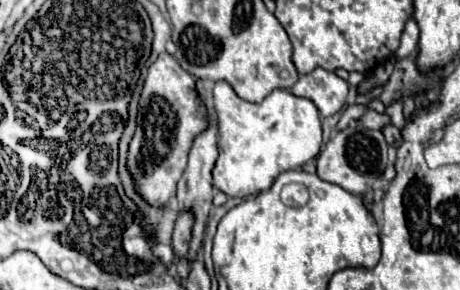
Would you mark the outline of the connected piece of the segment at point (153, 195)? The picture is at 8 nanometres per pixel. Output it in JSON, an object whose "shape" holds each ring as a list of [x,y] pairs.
{"shape":[[[168,52],[160,54],[156,62],[150,64],[140,92],[136,132],[128,144],[126,162],[136,192],[150,206],[168,206],[176,196],[176,184],[186,168],[192,142],[196,134],[208,128],[208,120],[198,118],[198,112],[200,96],[196,94],[196,80],[180,68],[174,56],[170,56]]]}

